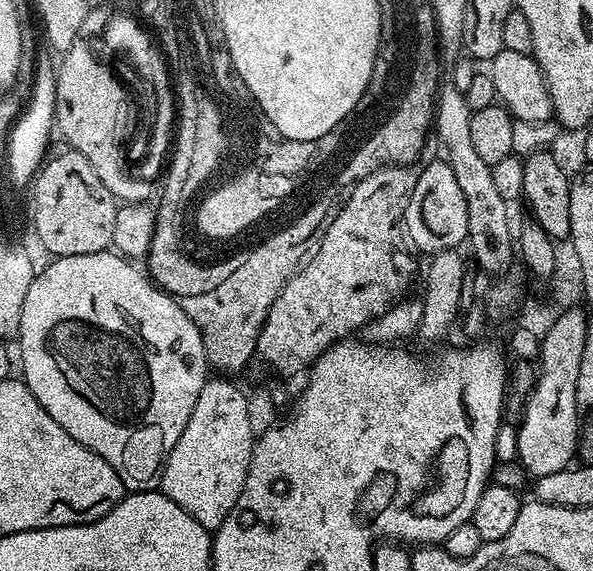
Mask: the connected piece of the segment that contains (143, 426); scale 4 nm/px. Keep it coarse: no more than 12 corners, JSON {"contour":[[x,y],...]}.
{"contour":[[117,251],[54,257],[16,344],[130,493],[208,379],[195,318]]}

